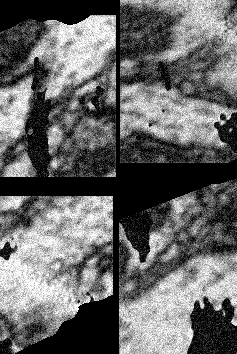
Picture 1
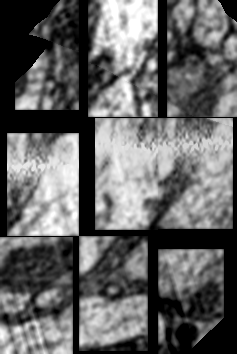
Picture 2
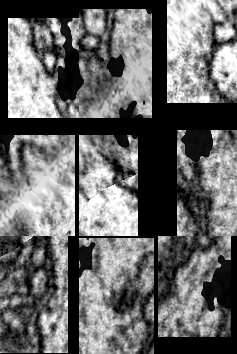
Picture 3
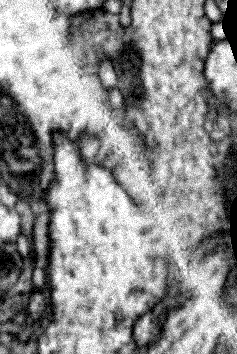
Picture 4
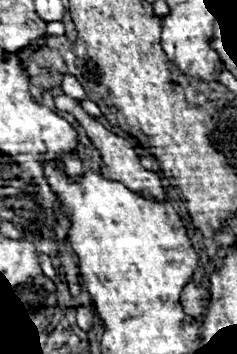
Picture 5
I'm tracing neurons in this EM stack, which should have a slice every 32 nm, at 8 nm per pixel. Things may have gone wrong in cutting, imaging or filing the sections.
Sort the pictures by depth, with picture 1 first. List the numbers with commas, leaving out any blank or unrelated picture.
1, 2, 3, 4, 5

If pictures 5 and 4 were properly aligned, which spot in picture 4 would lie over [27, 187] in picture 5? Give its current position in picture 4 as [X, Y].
[36, 160]

